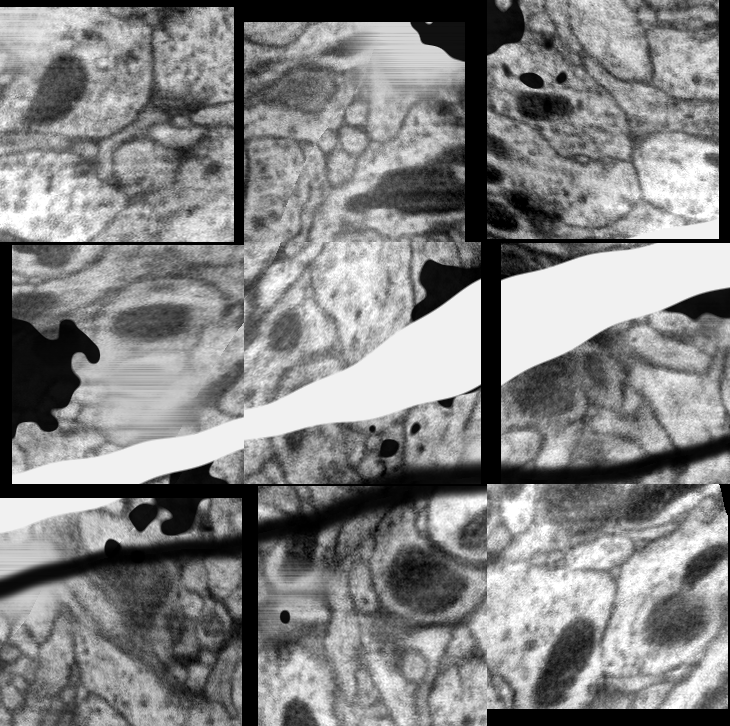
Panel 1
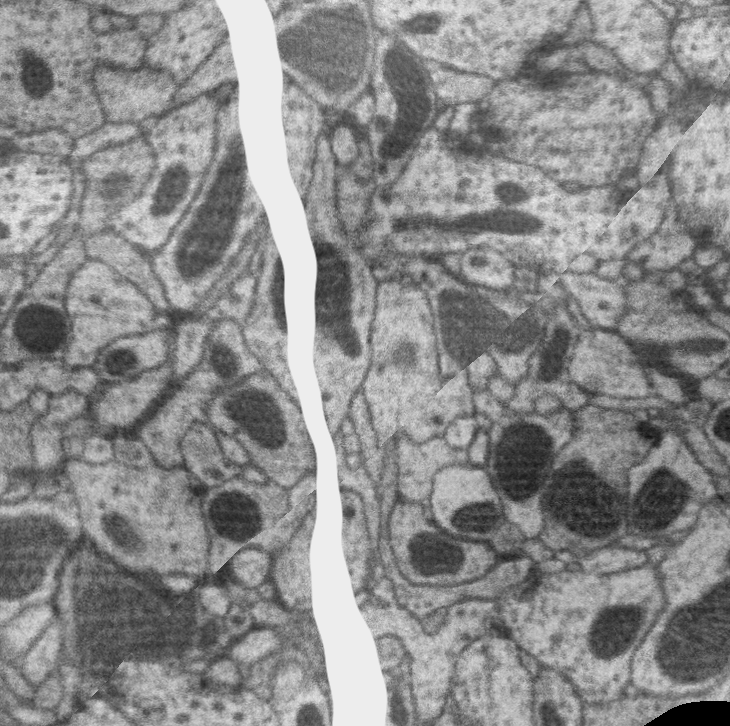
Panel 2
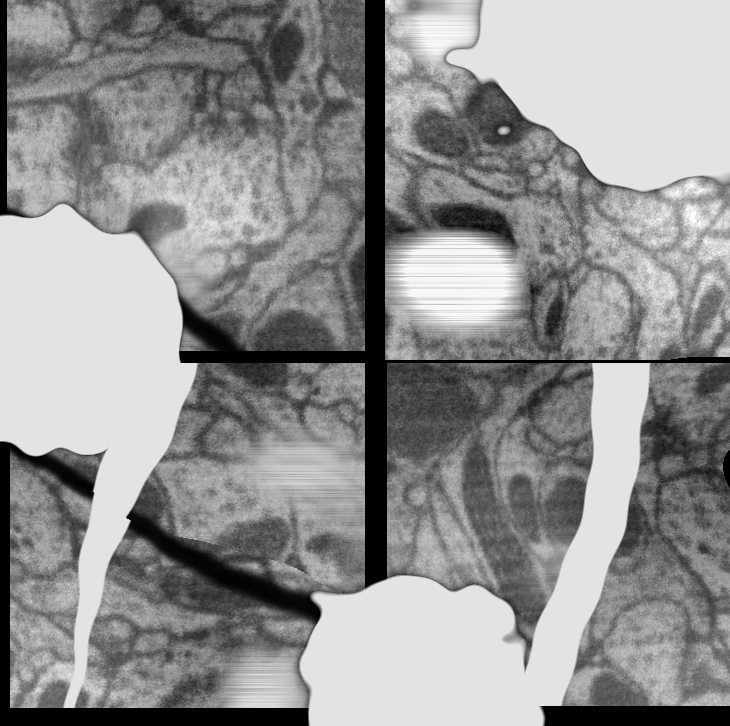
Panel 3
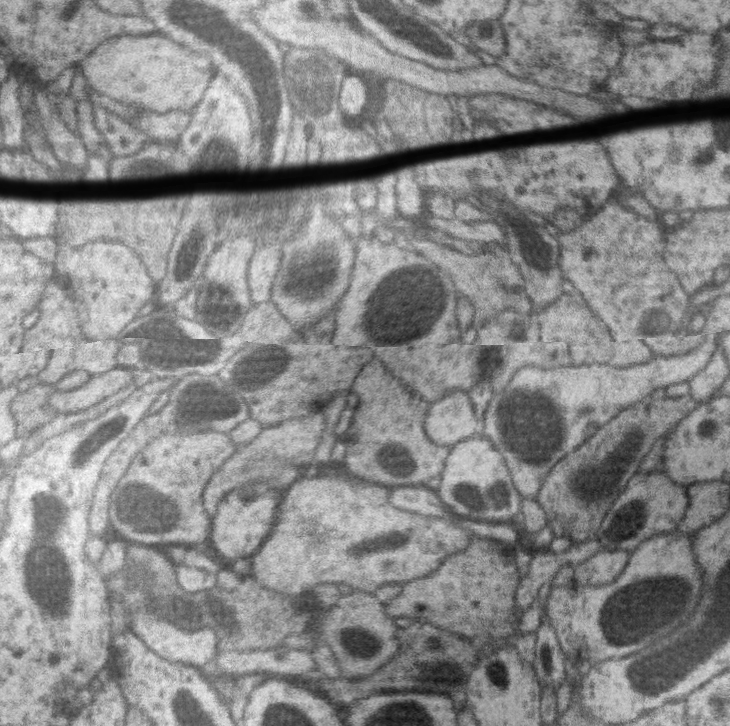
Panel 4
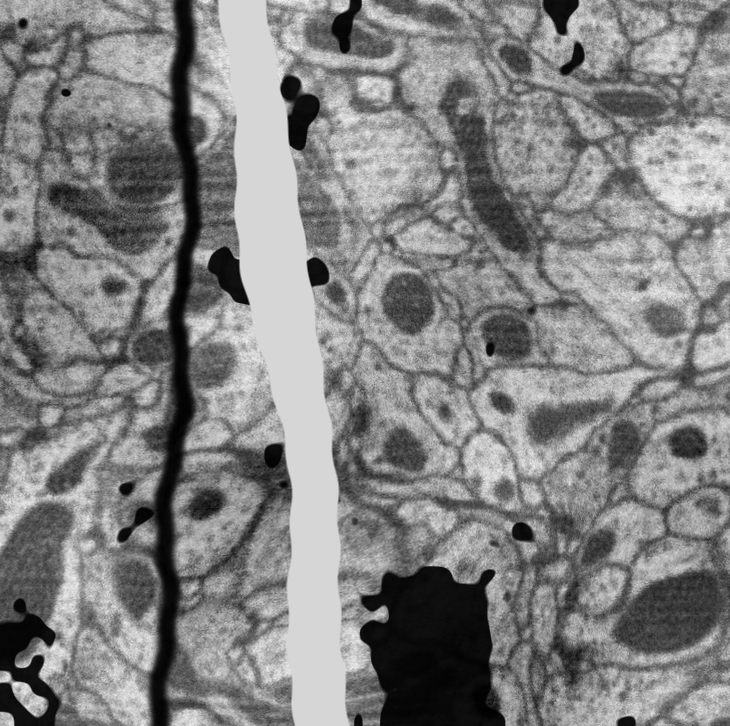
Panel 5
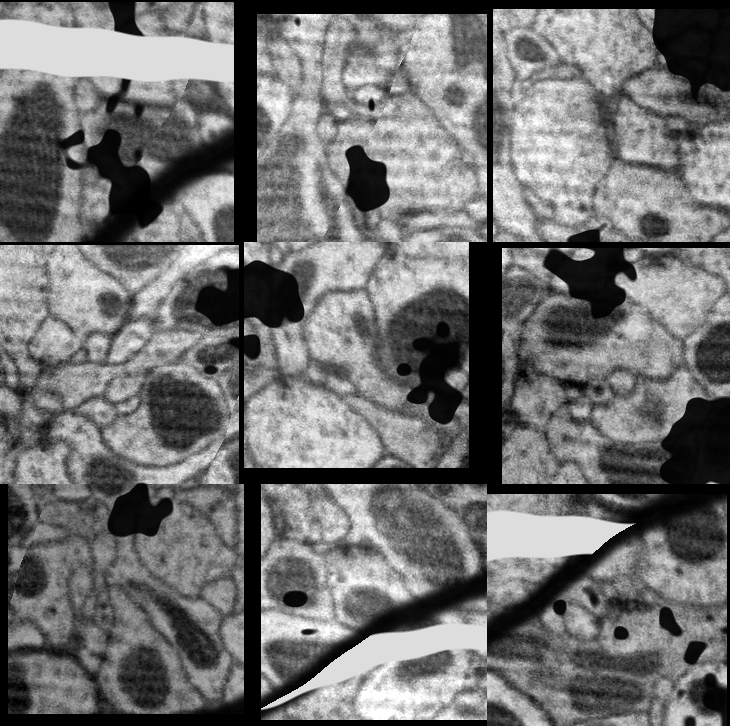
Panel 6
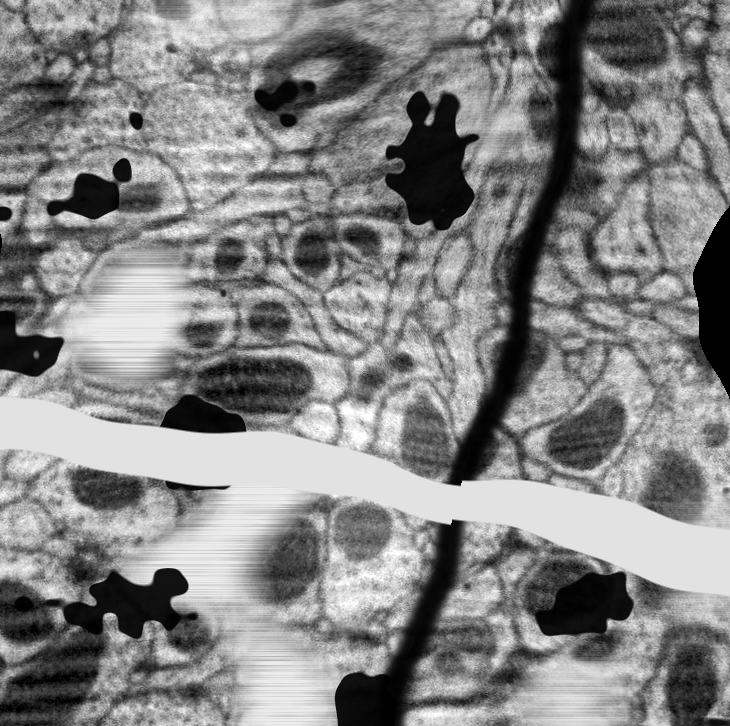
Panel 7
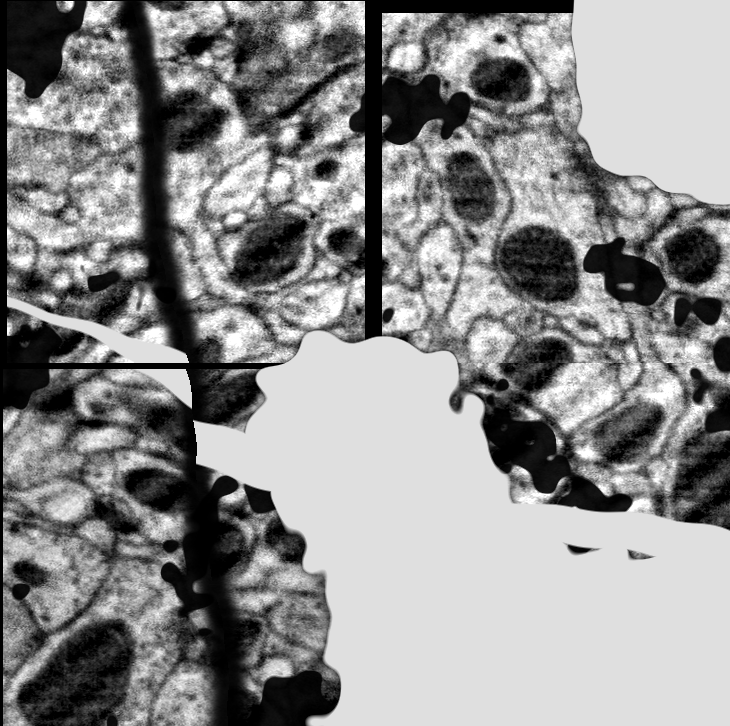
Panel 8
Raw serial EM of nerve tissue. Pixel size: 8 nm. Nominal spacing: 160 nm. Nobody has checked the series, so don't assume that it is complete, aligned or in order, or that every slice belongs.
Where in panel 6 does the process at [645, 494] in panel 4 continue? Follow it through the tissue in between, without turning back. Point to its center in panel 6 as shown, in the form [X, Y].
[338, 262]

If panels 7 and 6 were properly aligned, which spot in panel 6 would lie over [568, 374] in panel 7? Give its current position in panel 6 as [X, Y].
[127, 408]

